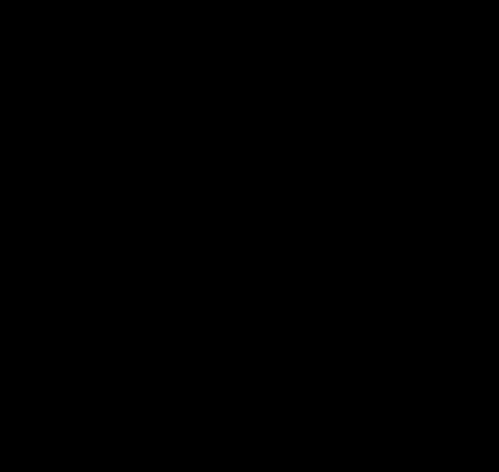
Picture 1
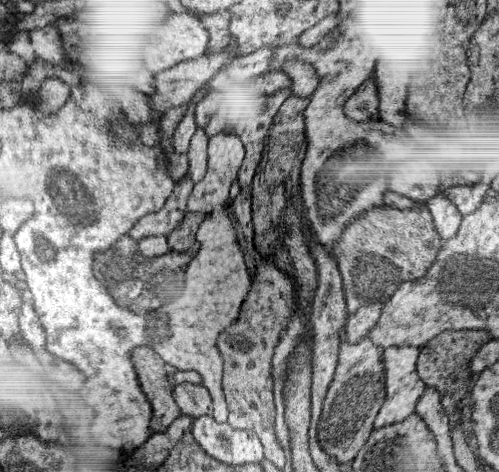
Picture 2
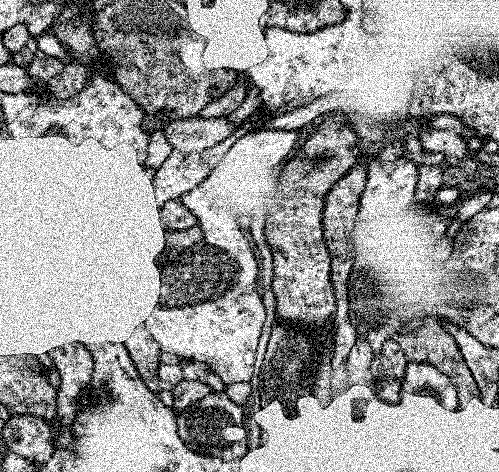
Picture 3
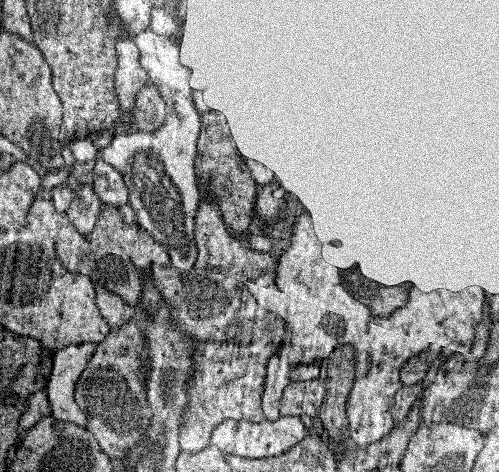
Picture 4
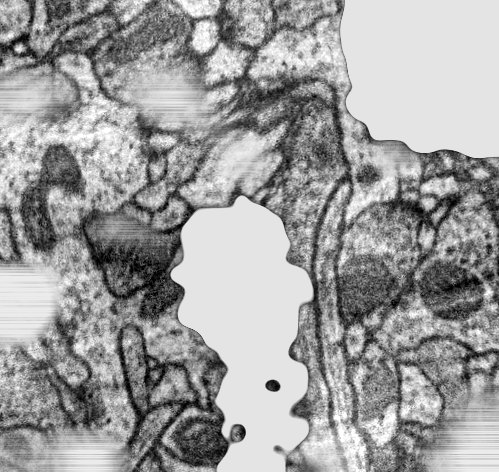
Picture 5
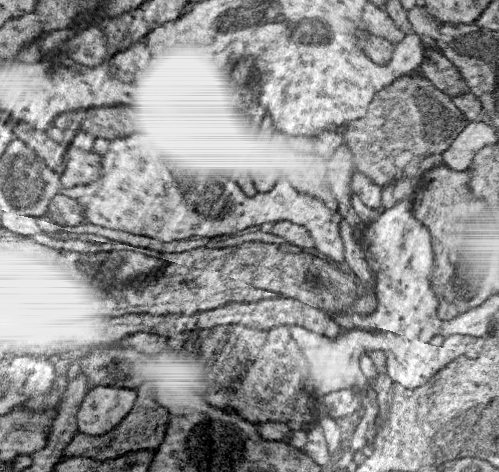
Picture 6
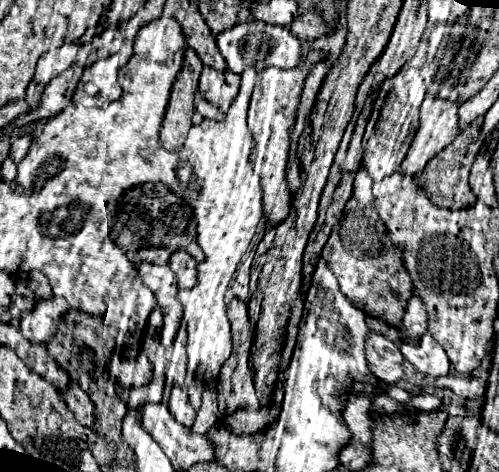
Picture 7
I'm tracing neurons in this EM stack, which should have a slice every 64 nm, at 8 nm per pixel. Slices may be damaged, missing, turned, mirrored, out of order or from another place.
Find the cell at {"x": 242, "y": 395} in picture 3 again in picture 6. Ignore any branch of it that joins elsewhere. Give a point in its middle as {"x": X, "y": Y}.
{"x": 65, "y": 212}

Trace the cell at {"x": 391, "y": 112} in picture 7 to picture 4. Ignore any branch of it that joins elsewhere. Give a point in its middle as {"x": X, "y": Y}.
{"x": 111, "y": 393}

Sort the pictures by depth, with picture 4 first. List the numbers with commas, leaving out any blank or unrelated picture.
4, 2, 7, 5, 6, 3

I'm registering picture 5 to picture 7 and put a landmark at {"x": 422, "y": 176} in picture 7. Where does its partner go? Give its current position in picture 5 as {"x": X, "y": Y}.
{"x": 418, "y": 359}

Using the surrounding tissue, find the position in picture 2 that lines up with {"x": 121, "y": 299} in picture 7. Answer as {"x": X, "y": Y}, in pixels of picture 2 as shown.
{"x": 138, "y": 181}

